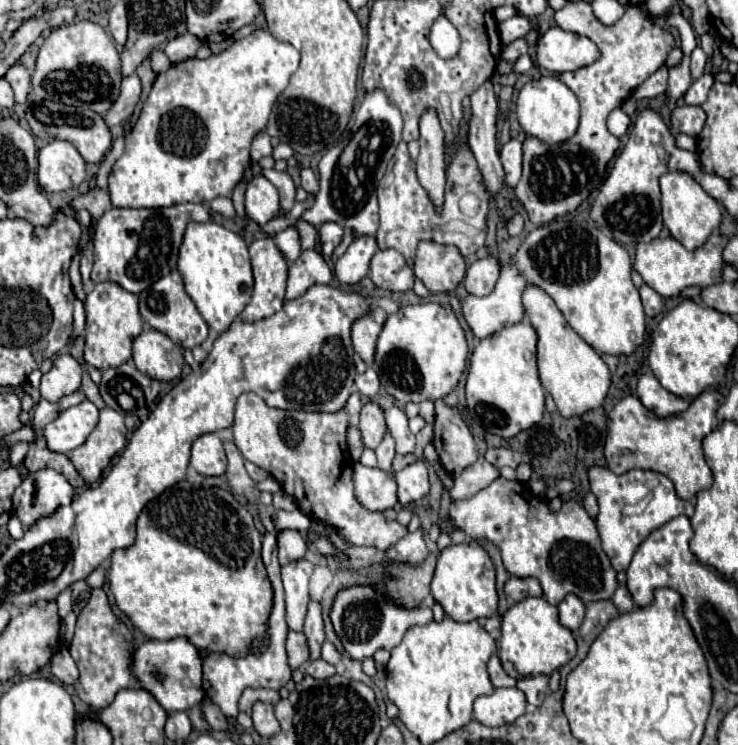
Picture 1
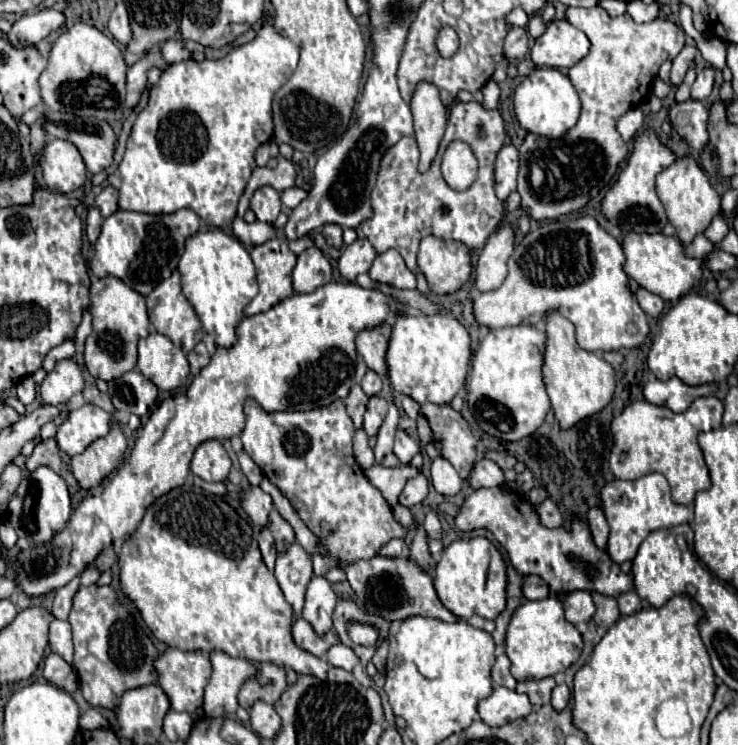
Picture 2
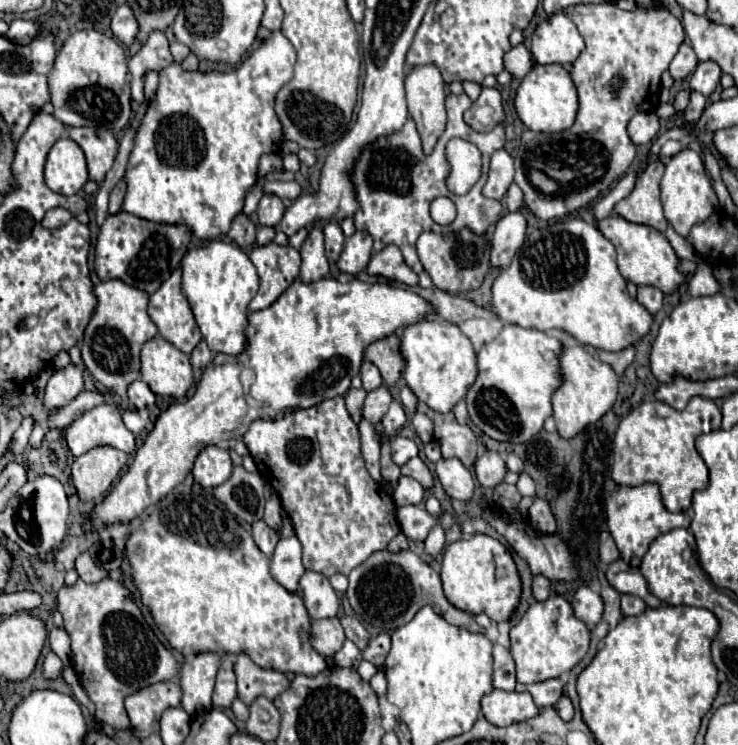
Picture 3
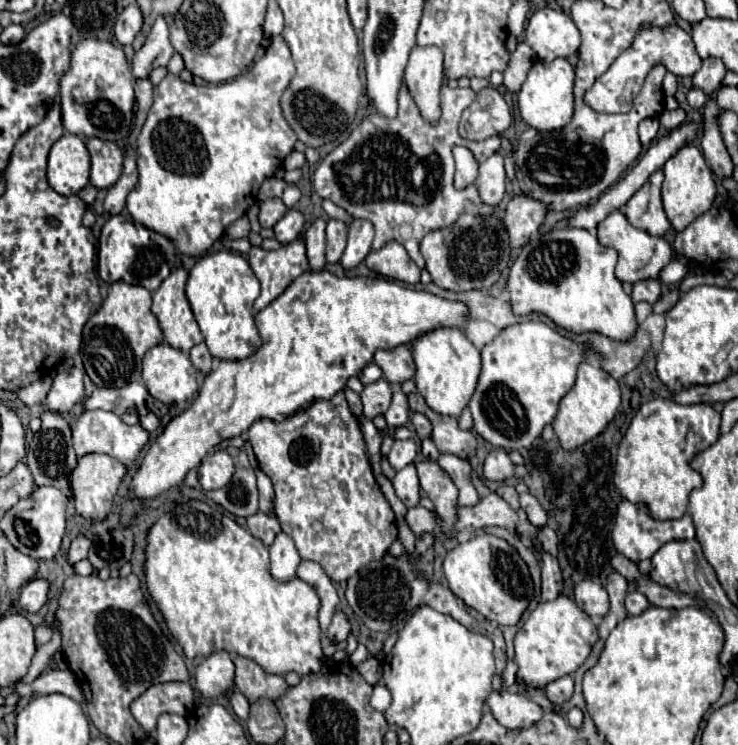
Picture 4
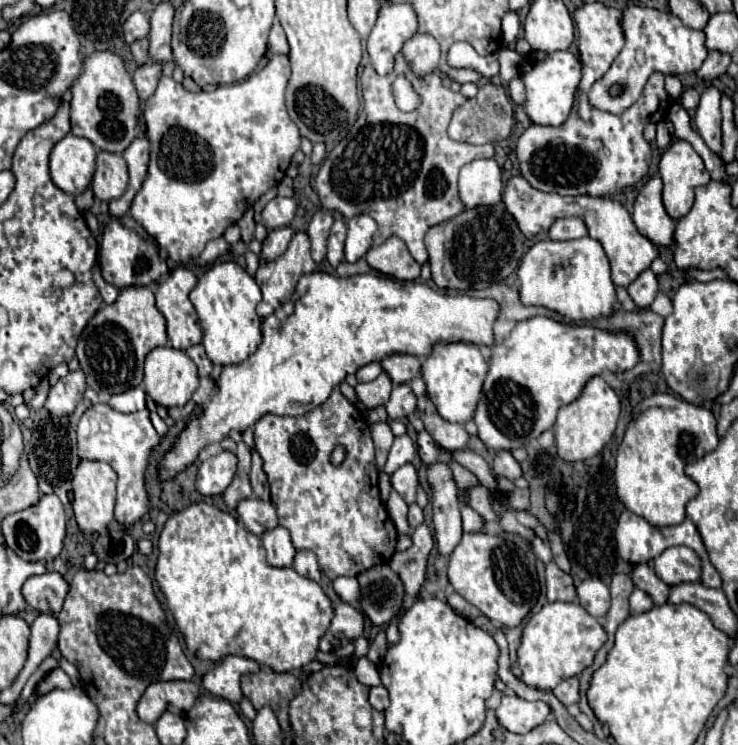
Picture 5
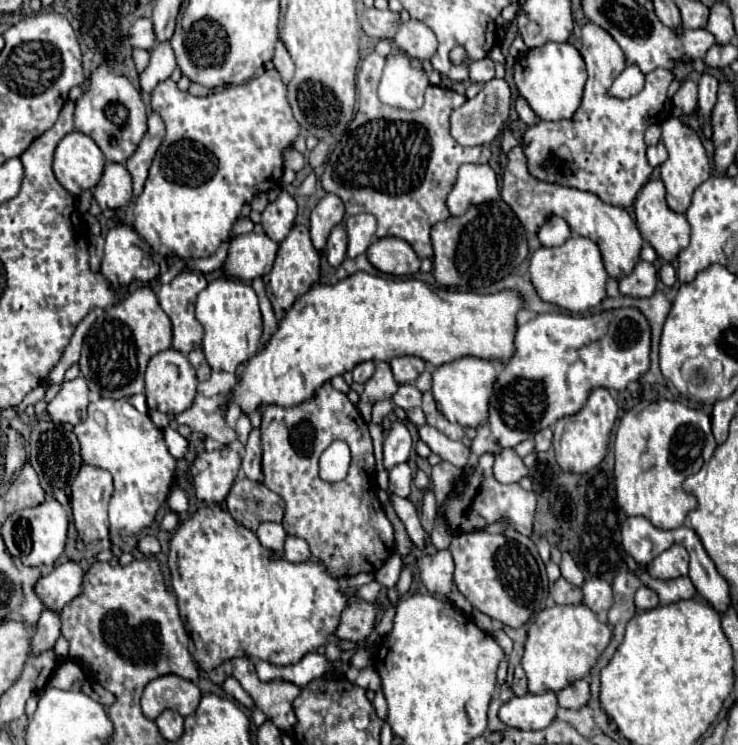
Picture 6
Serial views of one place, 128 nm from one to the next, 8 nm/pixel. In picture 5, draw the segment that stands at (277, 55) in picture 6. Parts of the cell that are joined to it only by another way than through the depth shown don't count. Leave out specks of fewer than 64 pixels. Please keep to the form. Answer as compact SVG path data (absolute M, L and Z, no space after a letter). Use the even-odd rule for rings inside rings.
M274 20L272 24L270 36L268 36L268 48L270 48L270 54L288 54L288 42L278 20Z

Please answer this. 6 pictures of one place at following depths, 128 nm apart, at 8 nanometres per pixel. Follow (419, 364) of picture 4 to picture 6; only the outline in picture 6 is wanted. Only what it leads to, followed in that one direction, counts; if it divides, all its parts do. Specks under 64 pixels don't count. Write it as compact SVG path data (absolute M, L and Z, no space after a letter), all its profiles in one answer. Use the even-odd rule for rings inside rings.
M462 356L454 362L436 366L432 372L432 394L438 410L460 426L478 428L486 422L488 416L488 398L492 394L492 386L496 380L496 368L490 360L476 356Z

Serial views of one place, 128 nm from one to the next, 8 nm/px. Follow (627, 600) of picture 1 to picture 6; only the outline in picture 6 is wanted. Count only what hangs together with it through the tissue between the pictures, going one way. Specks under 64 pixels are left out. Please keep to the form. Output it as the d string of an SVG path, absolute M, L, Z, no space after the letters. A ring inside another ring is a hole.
M640 586L638 592L636 592L636 598L634 598L634 604L636 604L638 610L650 610L650 608L658 606L658 596L656 596L654 590Z

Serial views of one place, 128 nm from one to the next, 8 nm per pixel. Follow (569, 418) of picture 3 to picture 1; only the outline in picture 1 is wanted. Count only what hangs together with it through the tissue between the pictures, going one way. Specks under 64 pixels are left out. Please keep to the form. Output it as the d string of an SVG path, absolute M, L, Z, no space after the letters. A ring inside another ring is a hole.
M528 284L528 288L522 294L524 302L524 316L530 320L538 334L538 372L542 386L546 392L552 394L558 412L564 418L584 414L592 408L598 408L610 388L610 370L600 358L600 354L588 346L574 328L564 320L562 312L556 308L554 300L534 284Z

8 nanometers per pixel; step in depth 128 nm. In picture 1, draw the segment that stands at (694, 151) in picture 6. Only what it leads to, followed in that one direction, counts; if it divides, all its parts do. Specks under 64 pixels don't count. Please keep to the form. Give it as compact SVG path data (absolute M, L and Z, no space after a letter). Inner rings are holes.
M666 172L660 178L662 188L662 216L664 226L670 230L670 236L684 244L688 250L700 248L708 240L708 236L720 226L722 222L722 208L720 204L708 196L702 186L686 172Z

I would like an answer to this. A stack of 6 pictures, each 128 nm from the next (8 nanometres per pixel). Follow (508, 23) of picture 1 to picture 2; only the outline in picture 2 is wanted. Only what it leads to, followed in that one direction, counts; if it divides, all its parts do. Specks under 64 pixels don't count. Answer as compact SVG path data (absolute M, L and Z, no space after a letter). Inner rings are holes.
M510 26L506 40L504 40L504 54L512 62L520 62L524 54L528 52L528 42L526 42L526 30L520 26Z

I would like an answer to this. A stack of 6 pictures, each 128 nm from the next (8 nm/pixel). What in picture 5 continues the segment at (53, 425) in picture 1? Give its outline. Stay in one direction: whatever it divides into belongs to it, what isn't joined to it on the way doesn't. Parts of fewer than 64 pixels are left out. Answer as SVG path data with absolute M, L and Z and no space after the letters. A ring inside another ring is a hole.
M96 404L84 412L78 422L78 456L86 460L108 462L118 474L118 498L114 516L120 524L130 526L148 512L148 494L144 488L144 470L152 448L160 442L154 430L148 410L134 414L120 414L106 404Z

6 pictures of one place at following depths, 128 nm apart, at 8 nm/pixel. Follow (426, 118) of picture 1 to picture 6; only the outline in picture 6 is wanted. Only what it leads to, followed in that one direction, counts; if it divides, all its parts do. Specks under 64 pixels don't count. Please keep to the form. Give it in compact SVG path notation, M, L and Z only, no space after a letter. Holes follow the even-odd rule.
M408 20L408 22L404 22L398 28L398 32L394 36L394 42L410 58L430 60L436 54L436 36L420 20Z

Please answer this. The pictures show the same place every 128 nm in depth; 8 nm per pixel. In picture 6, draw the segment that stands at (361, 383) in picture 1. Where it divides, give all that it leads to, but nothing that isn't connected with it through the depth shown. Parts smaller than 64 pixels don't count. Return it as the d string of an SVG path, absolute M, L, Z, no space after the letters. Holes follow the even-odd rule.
M362 362L362 364L358 364L358 366L352 370L352 374L354 374L354 382L358 382L358 384L368 382L368 380L372 378L374 368L376 368L374 362Z

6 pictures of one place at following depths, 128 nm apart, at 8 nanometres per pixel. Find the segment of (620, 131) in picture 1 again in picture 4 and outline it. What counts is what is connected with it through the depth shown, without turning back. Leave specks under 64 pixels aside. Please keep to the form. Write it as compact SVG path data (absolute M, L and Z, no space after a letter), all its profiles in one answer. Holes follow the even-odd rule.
M648 118L648 120L642 120L642 122L640 122L640 126L638 126L638 134L640 134L640 142L642 142L644 150L646 150L646 148L652 144L652 140L656 138L658 128L660 128L658 118Z

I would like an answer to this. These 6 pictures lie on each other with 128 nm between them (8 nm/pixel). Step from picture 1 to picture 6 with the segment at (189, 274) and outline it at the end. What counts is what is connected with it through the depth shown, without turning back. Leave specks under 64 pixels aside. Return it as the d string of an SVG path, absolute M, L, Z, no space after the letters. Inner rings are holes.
M216 278L198 294L196 318L204 326L202 350L212 370L236 372L250 356L256 354L262 338L262 314L258 296L248 282L232 278Z

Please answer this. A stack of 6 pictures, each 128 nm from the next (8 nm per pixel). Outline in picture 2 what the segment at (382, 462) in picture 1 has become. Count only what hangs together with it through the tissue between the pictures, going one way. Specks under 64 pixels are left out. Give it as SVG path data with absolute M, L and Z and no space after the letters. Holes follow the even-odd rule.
M390 404L390 410L388 410L388 416L378 432L378 440L376 440L376 446L374 446L374 456L376 456L376 464L382 464L384 456L392 452L392 446L394 446L394 432L398 428L398 408L394 404Z

